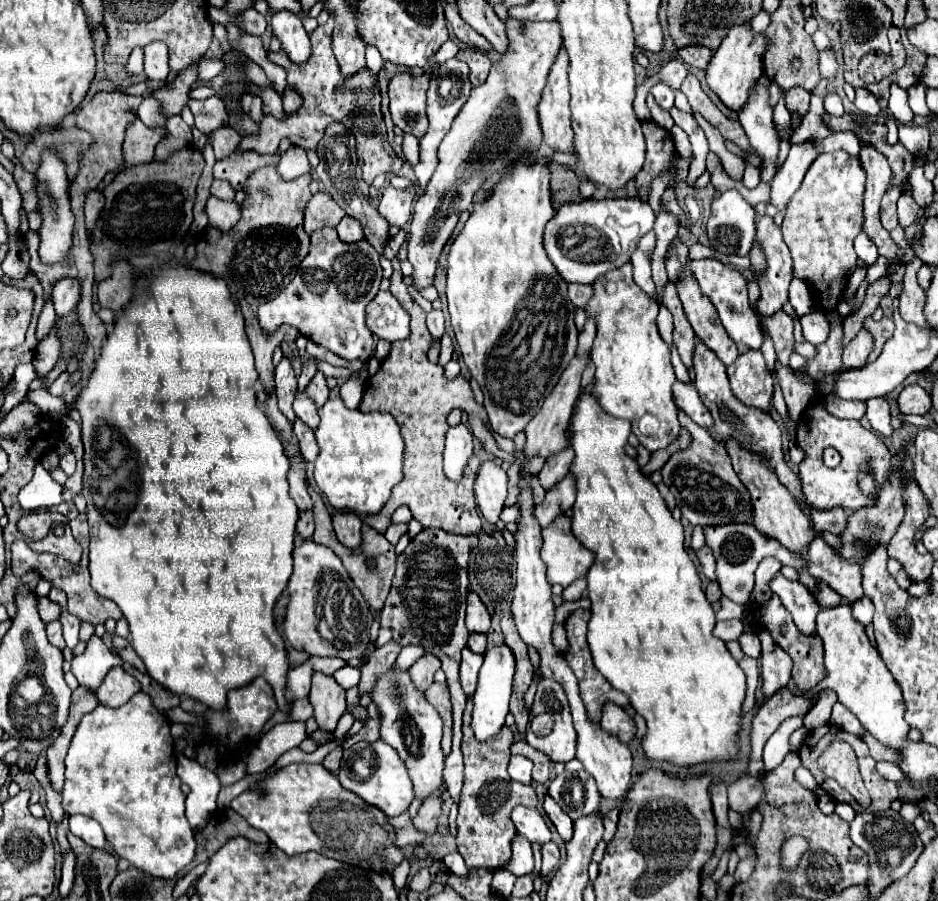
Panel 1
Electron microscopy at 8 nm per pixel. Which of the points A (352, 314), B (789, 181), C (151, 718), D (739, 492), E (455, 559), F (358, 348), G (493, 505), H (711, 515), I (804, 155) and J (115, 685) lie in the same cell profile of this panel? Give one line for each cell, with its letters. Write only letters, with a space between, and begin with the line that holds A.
A F
B I
C
D H
E
G
J

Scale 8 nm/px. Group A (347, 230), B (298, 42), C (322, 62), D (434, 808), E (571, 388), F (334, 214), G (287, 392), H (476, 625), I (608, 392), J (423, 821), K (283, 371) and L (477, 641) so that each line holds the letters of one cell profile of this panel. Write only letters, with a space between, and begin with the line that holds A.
A
B
C
D J
E
F
G K
H
I
L

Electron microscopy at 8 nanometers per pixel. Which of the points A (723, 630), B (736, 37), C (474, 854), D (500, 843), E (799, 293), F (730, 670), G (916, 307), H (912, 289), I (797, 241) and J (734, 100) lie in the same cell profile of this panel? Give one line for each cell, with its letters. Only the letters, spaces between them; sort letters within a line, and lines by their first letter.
A
B J
C D
E
F
G H
I

